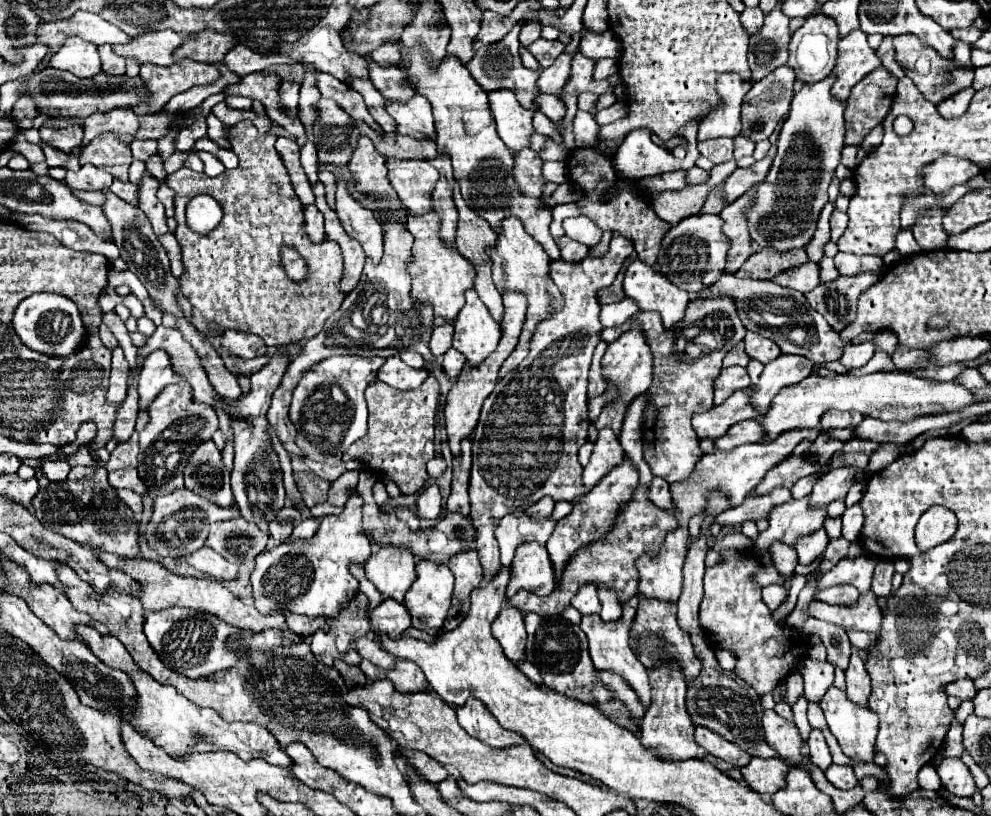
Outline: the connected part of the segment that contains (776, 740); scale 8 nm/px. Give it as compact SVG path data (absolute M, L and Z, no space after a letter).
M775 710L763 712L763 730L765 730L765 738L767 738L769 746L773 746L781 758L787 758L793 762L809 760L807 756L801 756L803 742L801 742L801 736L799 736L795 724L781 718Z

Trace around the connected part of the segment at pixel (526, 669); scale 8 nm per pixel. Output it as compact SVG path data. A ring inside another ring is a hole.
M525 660L525 662L517 664L517 666L519 666L519 670L521 670L529 680L533 680L533 682L535 682L535 684L539 684L539 686L543 686L543 678L541 678L539 670L537 670L533 664L529 664L529 662Z

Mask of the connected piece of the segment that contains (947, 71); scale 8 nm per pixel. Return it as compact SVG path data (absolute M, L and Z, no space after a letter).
M901 34L893 38L893 48L895 48L895 60L903 66L905 76L909 76L913 80L913 84L919 88L919 92L929 100L929 102L943 102L947 98L951 98L953 94L957 94L959 90L971 86L973 82L973 72L971 70L963 70L963 68L955 68L955 64L951 60L939 58L939 54L935 50L931 50L929 46L923 46L919 42L919 38L915 38L913 34Z

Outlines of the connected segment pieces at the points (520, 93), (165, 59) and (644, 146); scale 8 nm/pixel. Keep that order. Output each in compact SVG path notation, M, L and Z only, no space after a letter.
M515 24L513 30L499 42L495 44L489 44L489 46L481 46L475 54L475 58L467 64L467 70L471 72L471 76L481 84L481 88L485 92L491 92L491 90L511 90L515 92L519 104L527 110L539 110L539 106L535 104L535 98L539 96L539 88L537 88L537 78L535 78L535 72L533 70L527 70L523 64L521 64L521 58L519 55L519 33L521 31L521 24Z
M173 30L161 32L147 32L131 42L113 46L113 52L123 58L135 58L137 64L157 64L157 66L171 66L173 64L173 50L181 46L187 34L177 34Z
M691 122L687 127L683 127L676 132L676 136L682 136L687 139L687 151L689 156L686 156L683 160L677 160L669 150L661 148L661 146L655 146L649 138L649 130L645 128L639 128L639 130L633 130L629 132L629 136L623 140L623 144L619 146L619 150L615 152L613 156L613 168L617 170L617 174L625 180L641 180L641 178L647 178L647 176L655 176L655 174L663 174L663 172L673 172L678 170L688 170L695 166L697 158L700 153L697 149L697 131L698 122Z

